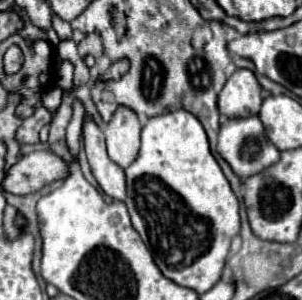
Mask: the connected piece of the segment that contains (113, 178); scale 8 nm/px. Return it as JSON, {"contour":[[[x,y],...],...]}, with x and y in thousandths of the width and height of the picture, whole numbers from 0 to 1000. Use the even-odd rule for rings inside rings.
{"contour":[[[278,400],[272,447],[278,447],[278,493],[285,493],[291,547],[305,560],[311,593],[325,600],[331,627],[371,667],[411,673],[411,660],[417,660],[411,567],[358,527],[351,480],[344,480],[344,440],[305,400]]]}

